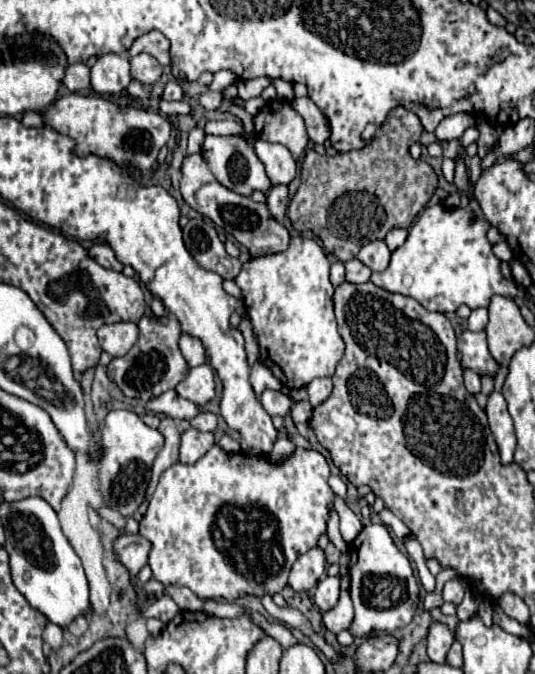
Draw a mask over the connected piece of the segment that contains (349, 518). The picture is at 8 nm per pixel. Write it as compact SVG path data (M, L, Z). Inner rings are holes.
M337 498L335 500L335 512L339 514L339 530L341 530L341 536L343 536L343 540L349 544L351 540L355 540L355 536L361 532L361 528L363 528L363 524L361 524L361 520L355 516L355 512L341 500L341 498Z

